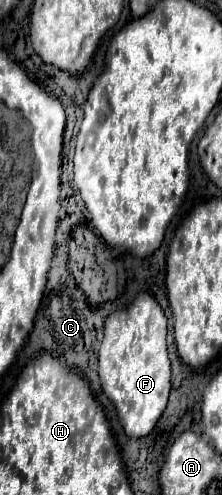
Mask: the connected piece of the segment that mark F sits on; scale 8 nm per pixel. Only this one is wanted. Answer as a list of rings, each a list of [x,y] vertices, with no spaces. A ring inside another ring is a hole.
[[[137,294],[129,308],[111,314],[99,348],[99,380],[115,404],[119,422],[129,438],[147,436],[161,418],[171,390],[171,362],[167,356],[167,318],[153,296]]]

